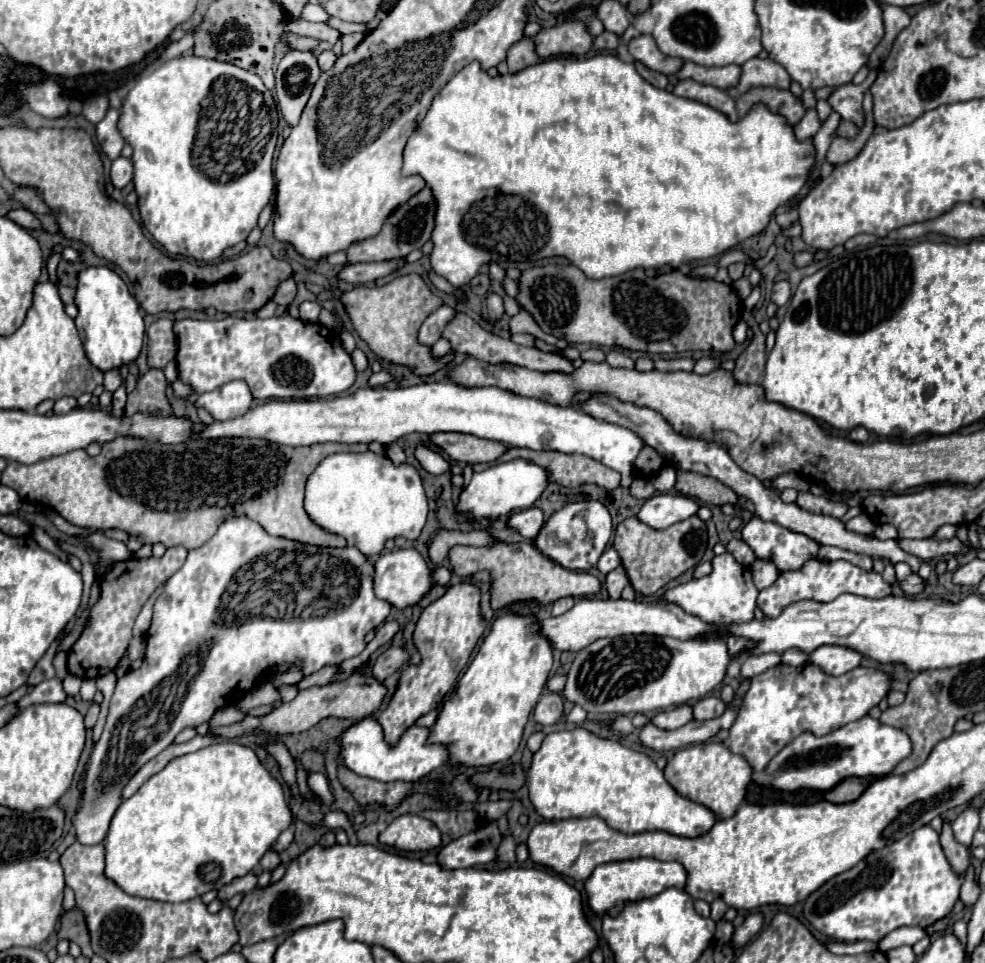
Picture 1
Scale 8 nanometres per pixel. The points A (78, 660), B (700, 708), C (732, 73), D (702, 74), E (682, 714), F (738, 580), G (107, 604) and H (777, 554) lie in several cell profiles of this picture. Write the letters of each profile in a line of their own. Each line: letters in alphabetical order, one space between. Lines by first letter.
A G
B
C D
E
F
H

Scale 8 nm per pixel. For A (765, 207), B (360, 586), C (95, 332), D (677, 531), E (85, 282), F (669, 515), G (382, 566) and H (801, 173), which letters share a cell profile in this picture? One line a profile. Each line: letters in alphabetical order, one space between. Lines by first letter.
A H
B
C E
D
F
G

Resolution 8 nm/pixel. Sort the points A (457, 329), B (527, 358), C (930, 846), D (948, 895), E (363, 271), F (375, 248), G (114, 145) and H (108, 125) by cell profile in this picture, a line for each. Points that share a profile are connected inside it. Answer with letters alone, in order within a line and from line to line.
A B
C D
E
F
G H

